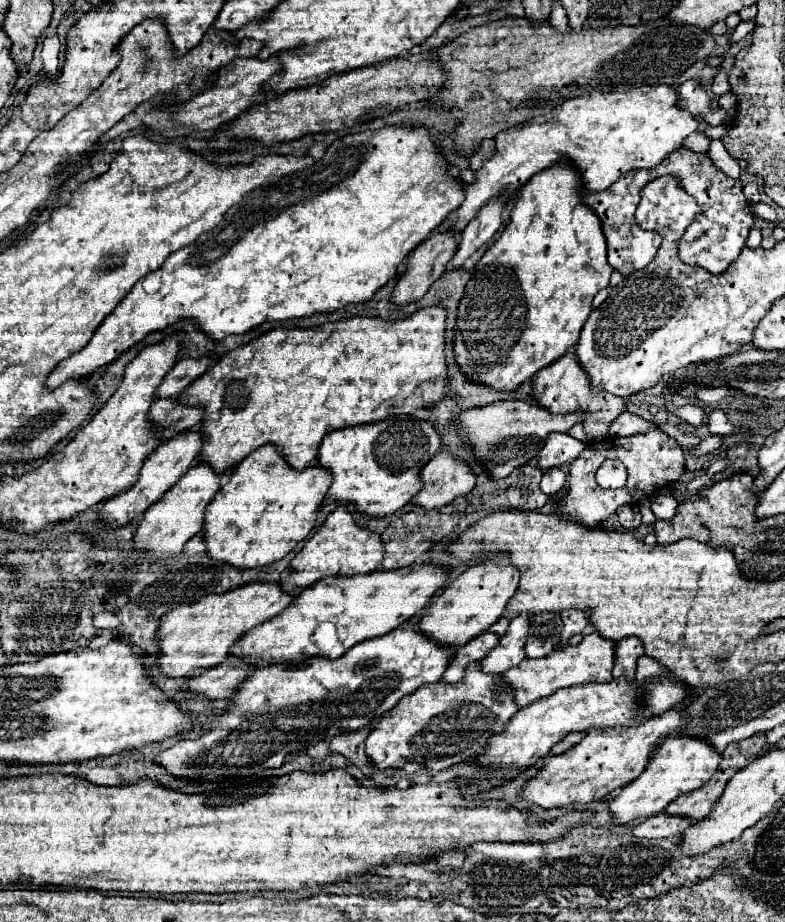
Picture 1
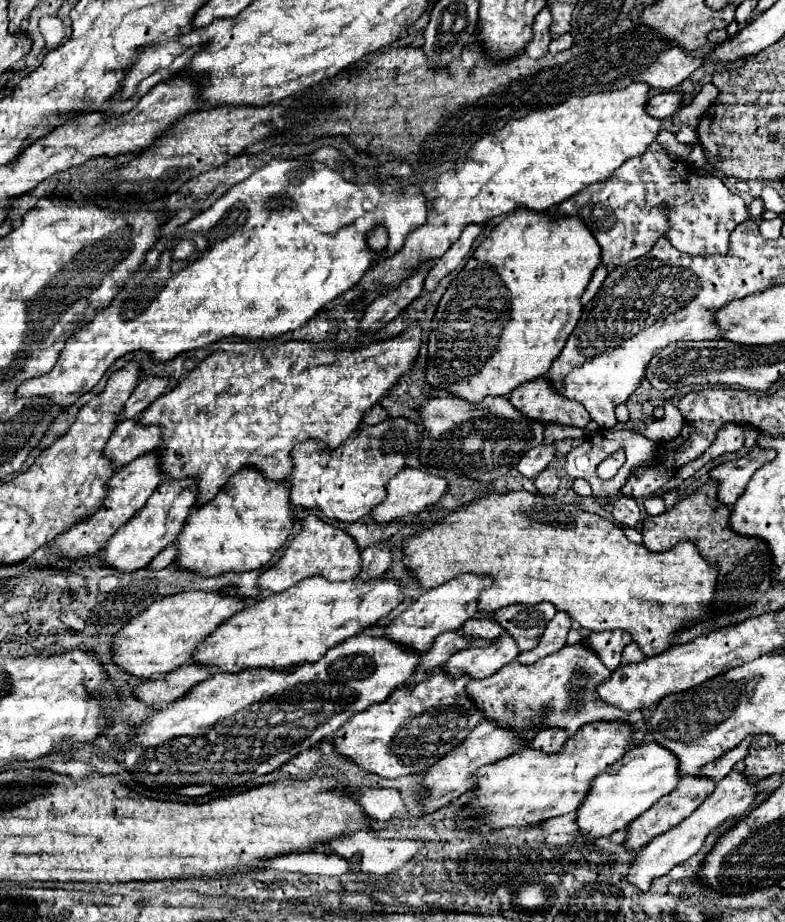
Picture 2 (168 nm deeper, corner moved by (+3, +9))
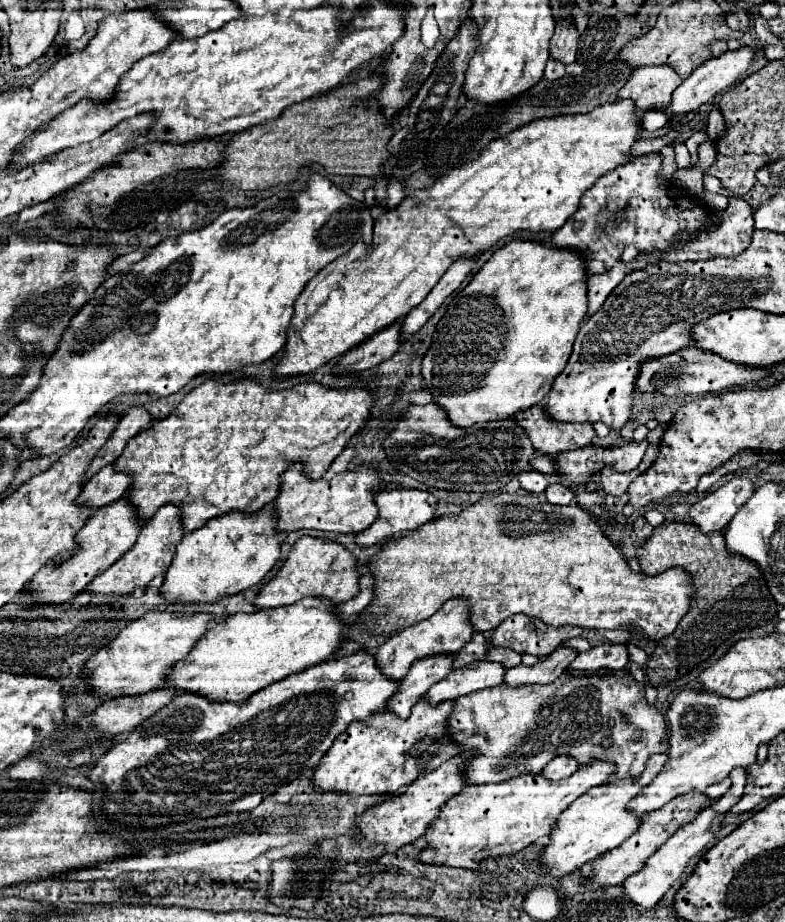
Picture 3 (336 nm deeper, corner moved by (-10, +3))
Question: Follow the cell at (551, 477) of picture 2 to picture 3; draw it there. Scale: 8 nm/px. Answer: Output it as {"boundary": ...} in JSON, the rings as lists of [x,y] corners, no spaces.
{"boundary":[[[555,483],[555,485],[549,485],[545,489],[545,495],[547,495],[547,501],[549,503],[557,503],[557,505],[571,505],[575,501],[575,495],[573,491],[569,491],[569,487],[561,485],[561,483]]]}

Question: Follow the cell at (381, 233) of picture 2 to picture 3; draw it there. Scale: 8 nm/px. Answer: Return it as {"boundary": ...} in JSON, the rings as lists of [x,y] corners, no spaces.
{"boundary":[[[631,99],[603,103],[585,115],[537,119],[515,129],[507,137],[491,141],[481,151],[479,159],[449,171],[445,177],[437,179],[433,187],[419,189],[405,197],[395,209],[375,221],[371,247],[365,247],[361,241],[355,243],[345,255],[341,255],[341,259],[329,263],[315,275],[315,279],[309,281],[297,299],[297,315],[287,331],[287,345],[279,365],[275,367],[275,375],[311,373],[383,327],[405,317],[429,295],[449,265],[461,255],[487,251],[499,239],[521,229],[559,229],[577,211],[581,195],[591,189],[599,177],[631,161],[631,147],[641,139],[641,131],[643,125],[637,115],[635,101]]]}

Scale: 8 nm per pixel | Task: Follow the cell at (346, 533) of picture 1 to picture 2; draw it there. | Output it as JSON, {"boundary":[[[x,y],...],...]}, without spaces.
{"boundary":[[[308,515],[302,521],[302,531],[290,541],[288,549],[278,559],[278,563],[260,575],[256,587],[282,593],[306,577],[322,575],[328,581],[352,581],[358,577],[358,573],[360,573],[360,549],[356,541],[346,531],[336,529],[314,515]]]}

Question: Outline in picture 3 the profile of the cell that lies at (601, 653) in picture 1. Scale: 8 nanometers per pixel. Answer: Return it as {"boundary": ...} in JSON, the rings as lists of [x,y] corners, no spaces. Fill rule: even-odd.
{"boundary":[[[569,671],[573,677],[557,679],[545,685],[531,685],[531,687],[509,687],[497,685],[485,691],[469,693],[457,699],[453,715],[449,719],[451,737],[459,743],[465,751],[477,749],[477,757],[469,761],[465,769],[465,777],[469,783],[499,783],[509,777],[517,777],[527,773],[541,773],[543,767],[555,755],[573,755],[579,763],[589,763],[593,759],[607,759],[617,765],[617,771],[611,775],[609,781],[623,779],[623,777],[637,777],[649,755],[653,753],[667,753],[667,725],[661,711],[647,703],[645,689],[641,683],[628,677],[628,684],[619,684],[615,677],[601,677],[601,671],[593,673],[579,673]],[[603,737],[611,737],[611,745],[603,747]]]}

